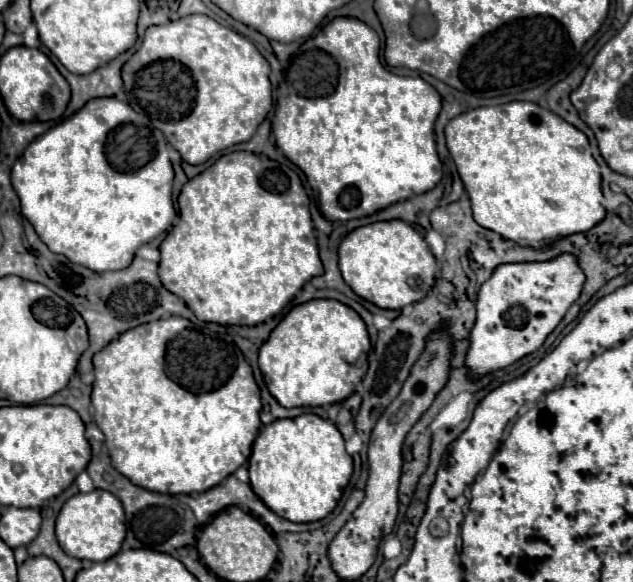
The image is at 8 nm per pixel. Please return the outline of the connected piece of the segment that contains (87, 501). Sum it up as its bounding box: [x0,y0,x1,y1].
[55,490,127,562]

